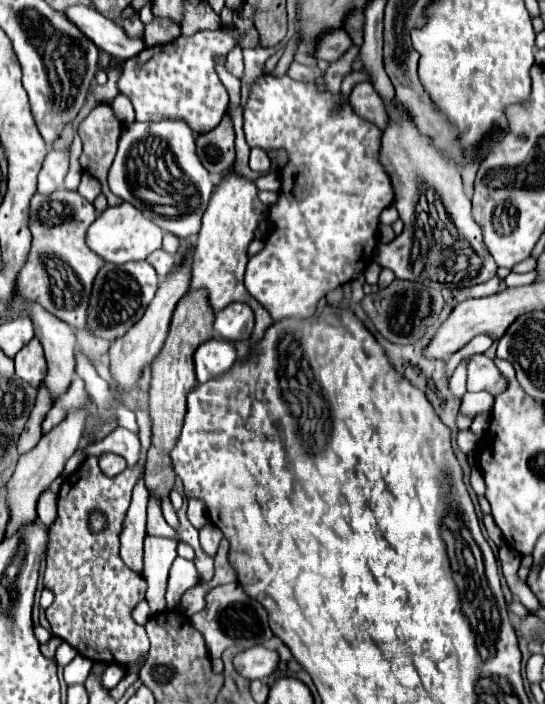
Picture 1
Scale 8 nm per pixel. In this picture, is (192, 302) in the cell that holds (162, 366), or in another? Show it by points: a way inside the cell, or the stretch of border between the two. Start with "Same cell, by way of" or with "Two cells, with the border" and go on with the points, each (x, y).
Same cell, by way of (187, 324)

